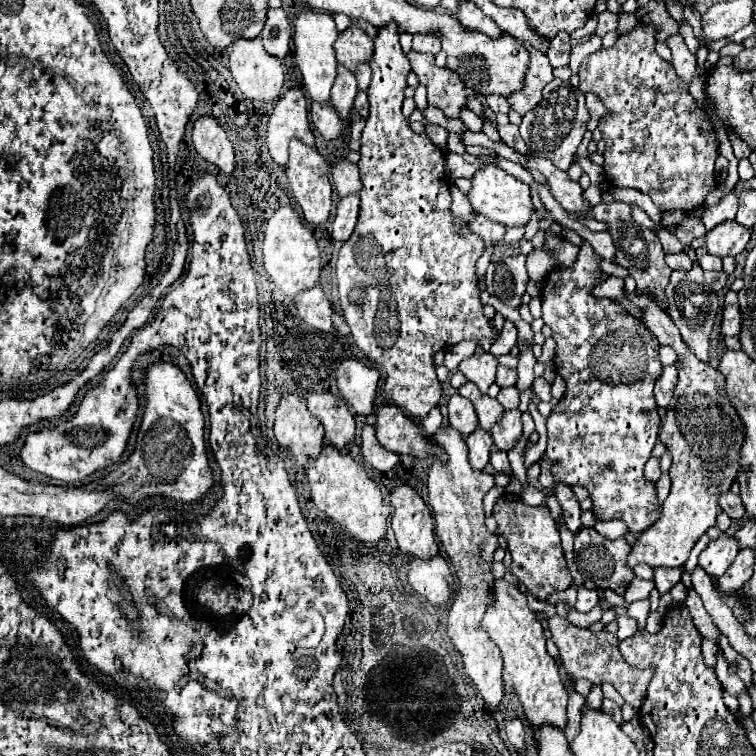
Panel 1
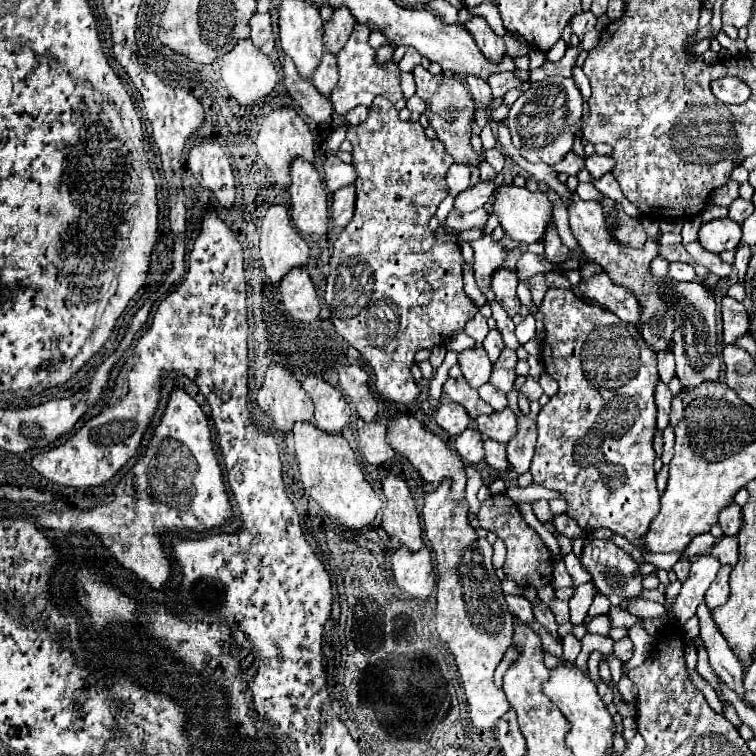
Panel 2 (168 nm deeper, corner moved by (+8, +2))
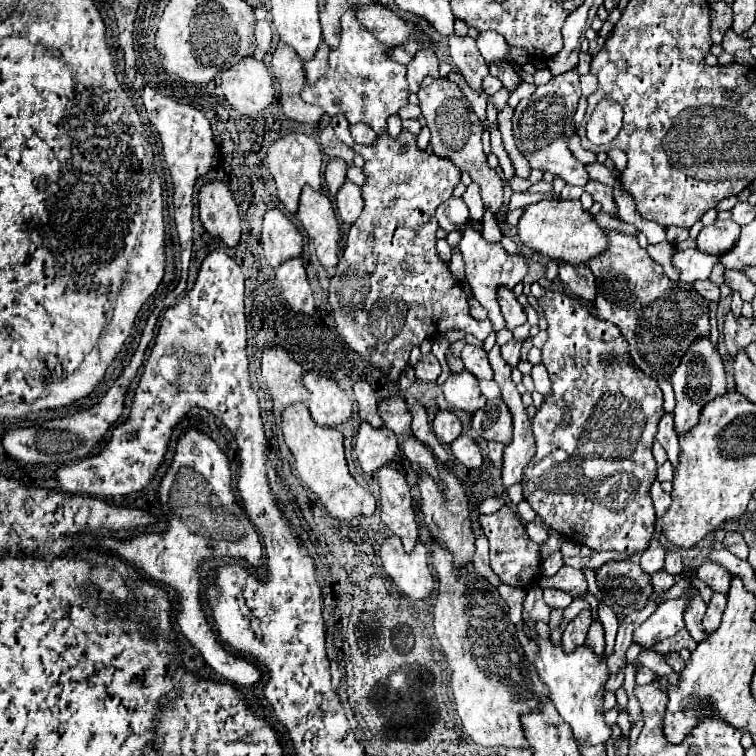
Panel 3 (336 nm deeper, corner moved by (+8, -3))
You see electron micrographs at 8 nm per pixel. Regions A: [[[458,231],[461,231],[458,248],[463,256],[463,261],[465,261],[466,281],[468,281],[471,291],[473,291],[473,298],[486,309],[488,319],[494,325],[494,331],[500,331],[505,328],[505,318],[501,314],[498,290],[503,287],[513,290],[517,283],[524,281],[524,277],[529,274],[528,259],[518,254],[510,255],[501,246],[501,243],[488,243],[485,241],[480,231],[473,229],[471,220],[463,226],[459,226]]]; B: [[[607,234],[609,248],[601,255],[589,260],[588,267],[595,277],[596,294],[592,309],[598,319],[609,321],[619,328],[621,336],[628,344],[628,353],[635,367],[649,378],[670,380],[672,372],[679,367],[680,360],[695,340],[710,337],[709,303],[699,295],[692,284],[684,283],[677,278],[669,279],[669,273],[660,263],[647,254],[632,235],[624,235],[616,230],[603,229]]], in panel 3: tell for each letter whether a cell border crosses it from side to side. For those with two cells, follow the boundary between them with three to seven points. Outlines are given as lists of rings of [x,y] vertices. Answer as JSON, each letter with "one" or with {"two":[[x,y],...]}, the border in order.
{"A":"one","B":"one"}

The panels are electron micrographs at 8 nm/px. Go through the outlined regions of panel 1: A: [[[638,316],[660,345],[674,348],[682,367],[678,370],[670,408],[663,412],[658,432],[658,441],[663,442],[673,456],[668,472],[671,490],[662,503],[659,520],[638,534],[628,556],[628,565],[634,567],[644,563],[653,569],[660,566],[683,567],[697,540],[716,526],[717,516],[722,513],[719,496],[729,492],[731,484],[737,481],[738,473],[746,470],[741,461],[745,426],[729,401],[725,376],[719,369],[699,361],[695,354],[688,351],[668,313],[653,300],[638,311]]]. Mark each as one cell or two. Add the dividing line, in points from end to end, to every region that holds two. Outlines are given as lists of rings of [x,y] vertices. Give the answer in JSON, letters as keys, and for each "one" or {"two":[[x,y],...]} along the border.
{"A":"one"}

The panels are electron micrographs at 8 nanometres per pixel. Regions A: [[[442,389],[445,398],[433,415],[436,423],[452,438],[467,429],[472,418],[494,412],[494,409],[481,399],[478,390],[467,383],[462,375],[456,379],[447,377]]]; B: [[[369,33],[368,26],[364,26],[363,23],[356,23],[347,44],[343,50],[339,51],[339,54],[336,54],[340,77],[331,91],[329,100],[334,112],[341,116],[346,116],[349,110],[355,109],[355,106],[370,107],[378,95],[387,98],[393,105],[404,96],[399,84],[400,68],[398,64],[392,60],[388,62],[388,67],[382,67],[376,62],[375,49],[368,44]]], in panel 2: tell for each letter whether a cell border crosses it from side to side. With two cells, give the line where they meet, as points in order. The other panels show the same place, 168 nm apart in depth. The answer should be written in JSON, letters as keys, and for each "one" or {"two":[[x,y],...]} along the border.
{"A":{"two":[[445,398],[456,401],[471,418]]},"B":"one"}

